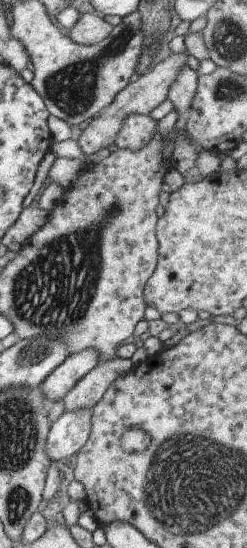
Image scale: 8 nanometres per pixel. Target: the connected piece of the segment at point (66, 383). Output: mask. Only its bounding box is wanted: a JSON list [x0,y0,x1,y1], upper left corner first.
[40,349,98,403]

